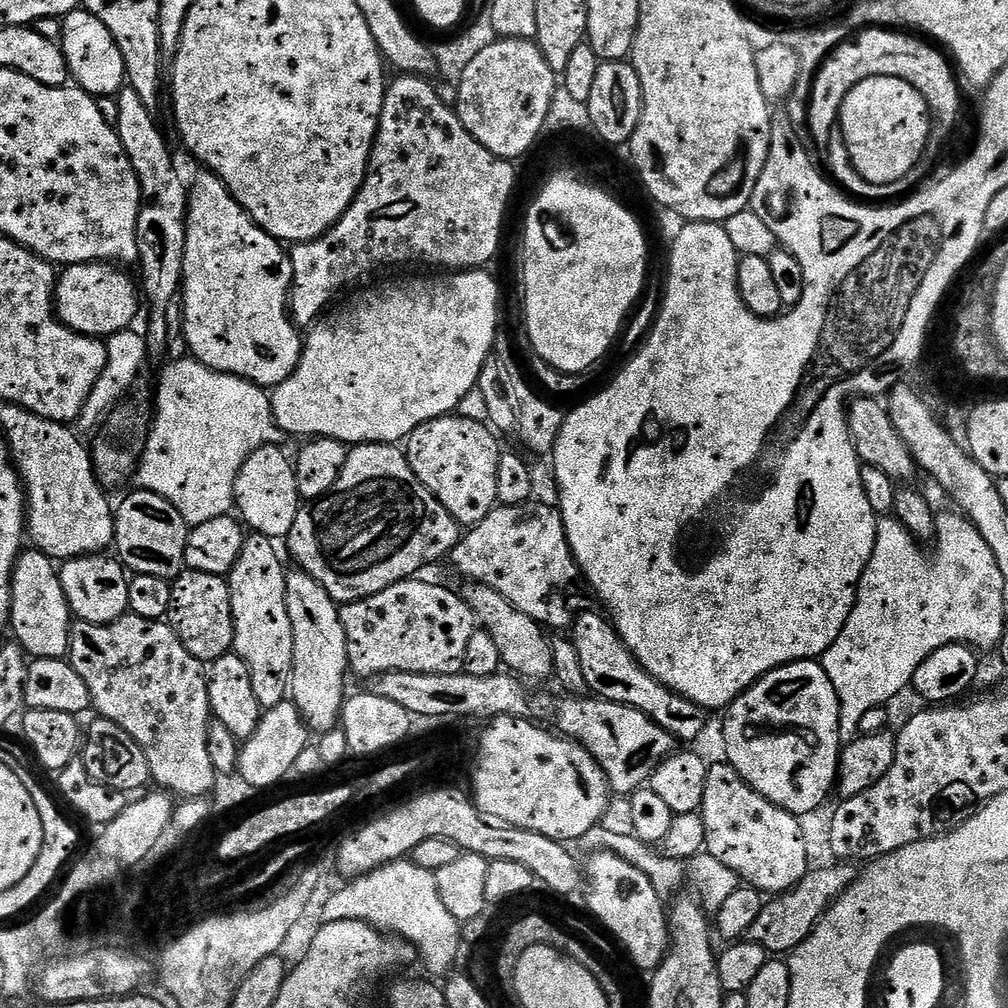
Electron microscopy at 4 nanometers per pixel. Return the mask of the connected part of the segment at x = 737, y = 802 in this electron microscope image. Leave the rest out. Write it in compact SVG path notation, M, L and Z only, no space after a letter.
M713 763L706 778L706 794L702 794L702 806L699 810L702 822L706 822L707 855L718 858L722 866L726 866L740 876L741 881L749 888L757 888L765 894L788 892L810 871L808 864L808 844L804 841L804 832L800 829L801 821L786 810L766 802L740 775L732 769L731 764Z

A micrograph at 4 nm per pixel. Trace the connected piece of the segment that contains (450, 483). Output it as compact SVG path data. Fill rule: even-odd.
M457 414L439 416L437 420L418 426L408 436L406 455L410 462L410 470L414 470L418 482L422 482L422 486L426 486L426 490L430 490L430 494L434 494L434 498L442 502L442 506L446 506L448 513L461 526L482 522L482 518L486 518L486 514L490 514L492 509L497 507L498 462L502 455L502 447L500 448L496 439L497 433L487 423L471 421Z

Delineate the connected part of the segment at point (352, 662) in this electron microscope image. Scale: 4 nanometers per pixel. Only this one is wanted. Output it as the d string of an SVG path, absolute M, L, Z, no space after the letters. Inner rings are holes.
M413 578L411 580L403 580L394 586L386 586L386 590L382 590L378 594L374 594L365 600L359 600L353 604L345 604L340 608L340 621L342 622L342 630L346 630L346 646L348 647L348 666L353 673L357 672L360 676L371 678L381 676L387 672L413 672L414 674L458 674L464 671L464 659L466 658L466 645L470 642L473 632L477 631L478 625L472 616L467 603L464 601L463 595L459 591L451 592L448 588L443 588L440 584L431 584L428 580L420 580L424 578Z

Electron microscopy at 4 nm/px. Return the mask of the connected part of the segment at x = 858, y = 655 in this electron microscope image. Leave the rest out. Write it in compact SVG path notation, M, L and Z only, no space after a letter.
M952 512L946 513L945 516L944 513L937 515L936 538L934 541L936 553L933 554L932 560L920 549L923 547L918 541L895 518L884 518L877 523L874 554L870 554L870 562L866 566L859 584L856 585L856 601L850 610L850 618L846 618L846 626L842 626L842 634L838 634L838 638L834 638L830 650L826 650L822 657L826 674L830 678L830 682L834 682L834 690L838 694L841 741L847 742L857 735L862 722L862 714L866 714L866 710L885 707L889 703L887 700L894 699L904 687L907 689L912 683L918 666L922 666L922 662L926 662L926 658L930 658L930 654L934 650L938 650L947 644L967 644L968 647L977 650L983 650L983 648L995 649L999 645L1002 630L1006 627L1006 620L1004 620L1004 587L1006 587L1006 581L1002 576L1002 571L998 568L998 561L994 558L994 552L988 547L979 530L975 528L966 515Z

